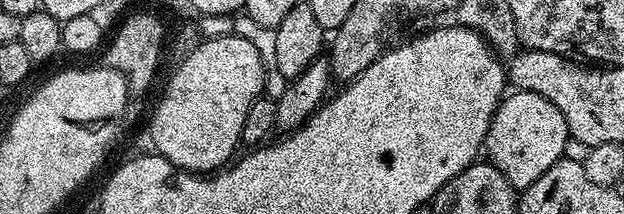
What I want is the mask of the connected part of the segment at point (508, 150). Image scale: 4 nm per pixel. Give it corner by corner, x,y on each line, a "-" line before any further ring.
512,90
496,107
484,148
486,156
488,152
487,159
511,182
512,187
523,190
538,182
554,162
561,160
569,139
566,118
562,118
554,102
546,102
542,94

